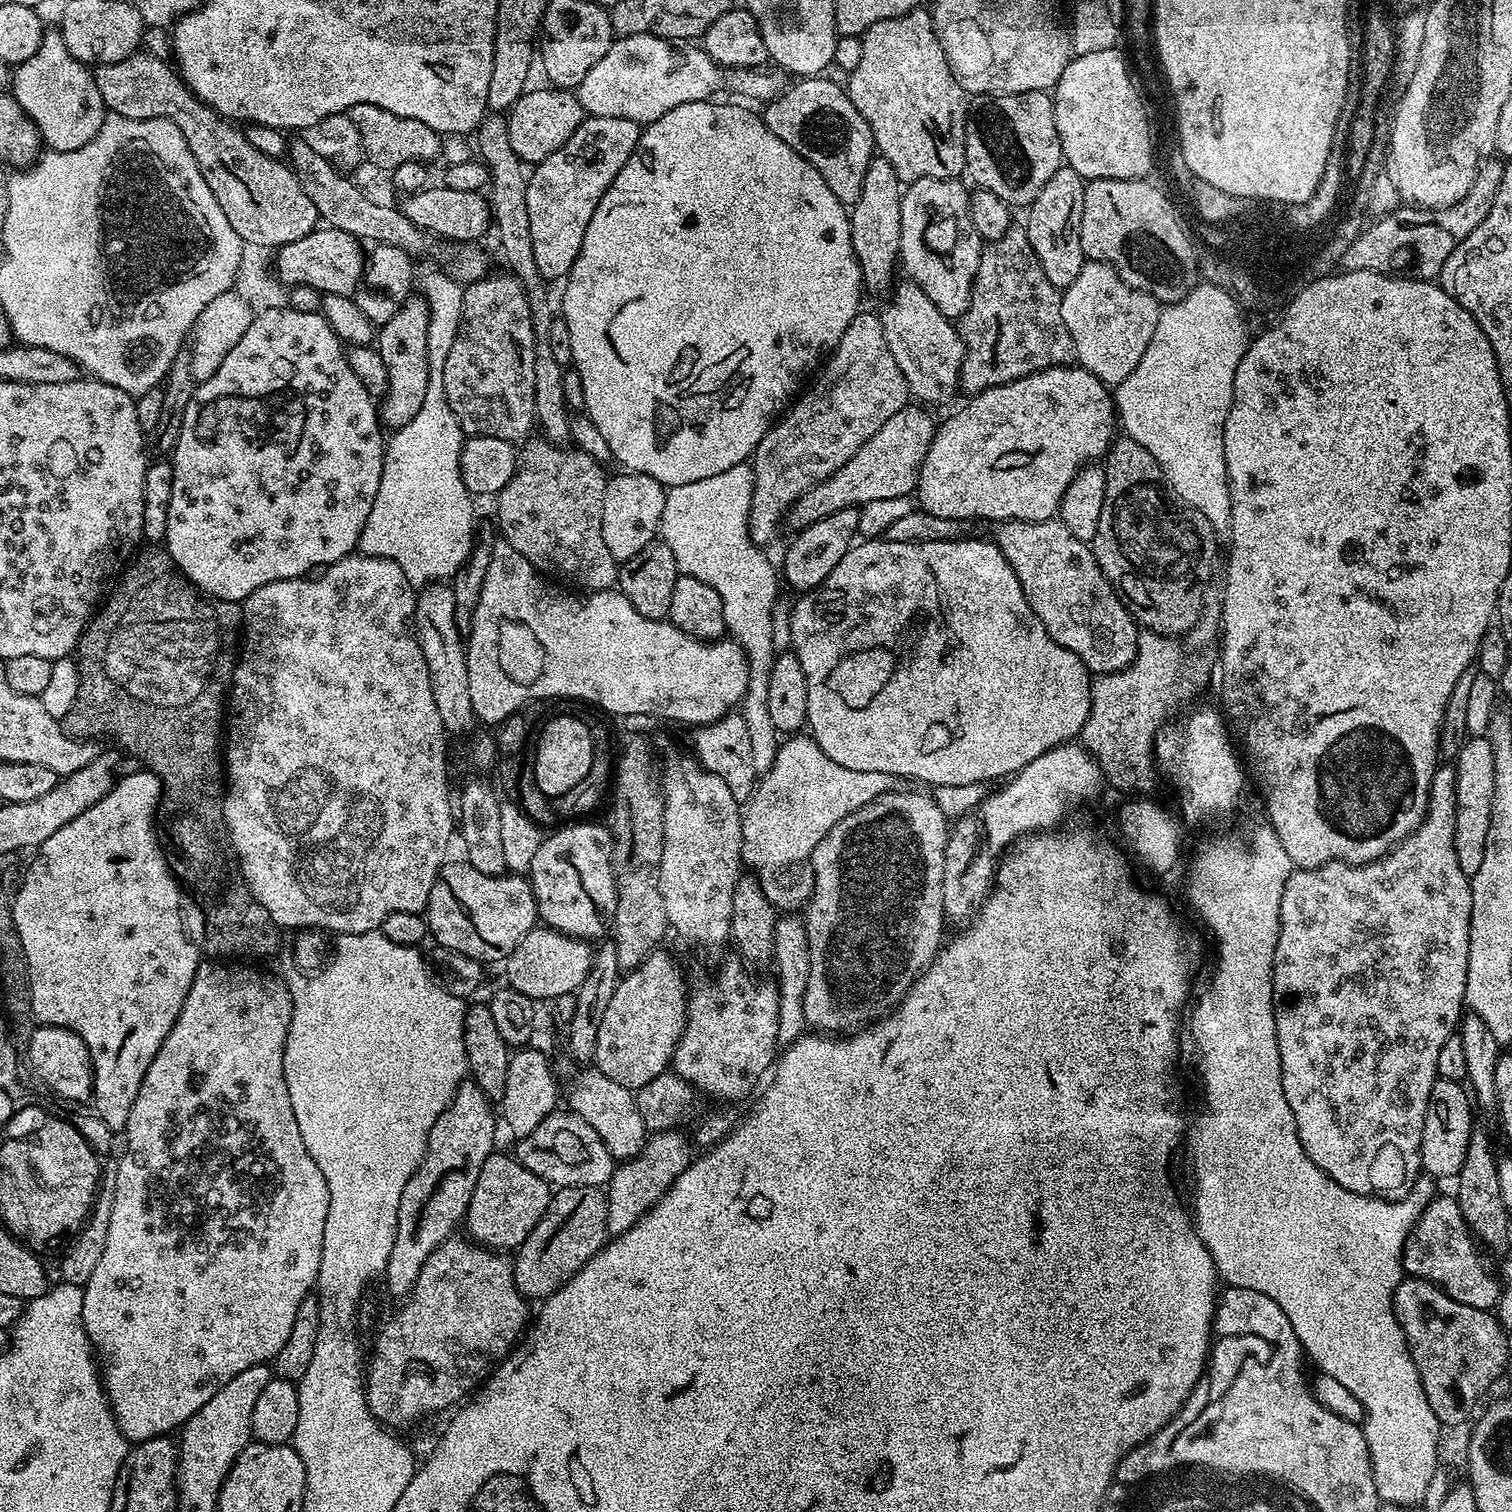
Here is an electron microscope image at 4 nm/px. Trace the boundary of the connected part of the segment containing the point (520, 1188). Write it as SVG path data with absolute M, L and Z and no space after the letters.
M500 1150L493 1151L486 1162L482 1162L482 1174L478 1174L478 1182L470 1198L466 1217L467 1235L489 1250L515 1250L530 1230L538 1226L542 1214L546 1214L552 1193L553 1189L547 1181L531 1173L512 1154L503 1156Z

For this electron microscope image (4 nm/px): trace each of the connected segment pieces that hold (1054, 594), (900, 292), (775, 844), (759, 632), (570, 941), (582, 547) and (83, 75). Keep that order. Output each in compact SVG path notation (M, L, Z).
M1059 518L1042 522L1006 520L995 525L994 542L1010 562L1030 602L1058 646L1066 646L1093 675L1125 669L1139 650L1141 629L1119 592L1102 574L1091 547L1074 538Z
M911 282L903 283L891 289L888 305L878 312L886 334L886 346L890 346L890 354L894 354L894 362L898 362L902 378L906 378L909 393L928 406L944 404L960 388L964 343L960 341L957 325L926 298L921 288Z
M796 734L785 739L779 745L772 768L763 773L740 814L744 839L741 861L753 868L749 869L770 903L784 914L795 913L795 908L803 909L814 890L811 858L818 842L822 842L842 818L884 792L893 791L897 784L897 777L890 774L838 766L838 762L826 758L816 741L807 735Z
M748 462L730 466L730 470L714 474L714 478L671 485L664 498L659 535L664 543L670 546L670 550L674 550L674 562L683 575L698 578L698 582L706 582L706 586L714 586L714 590L718 590L718 598L722 598L724 627L731 633L736 643L744 647L744 653L748 655L748 685L752 687L752 696L756 696L752 704L760 704L760 696L764 696L764 680L770 682L772 663L778 655L776 648L778 630L774 626L772 617L772 611L778 603L776 597L778 568L777 565L775 568L760 553L763 551L748 538L748 511L753 490L754 474L752 465Z
M537 926L518 942L503 965L508 975L507 987L526 994L534 1002L554 1002L559 996L571 996L579 988L582 978L590 974L594 948L587 940L567 936L547 926Z
M538 438L533 444L525 443L518 452L518 463L516 465L516 473L514 478L510 478L510 482L503 490L498 493L496 504L496 516L500 519L498 523L498 532L501 537L514 550L518 550L518 554L522 554L522 558L526 558L541 574L547 574L549 577L561 576L564 580L573 580L576 584L581 584L584 590L608 590L617 583L618 580L618 561L610 554L610 550L606 550L606 542L602 539L602 506L604 505L604 495L606 494L606 486L609 477L604 476L605 465L599 460L590 458L590 454L581 452L575 446L557 446L550 444L544 438Z
M45 31L42 46L26 58L26 62L15 65L10 76L10 96L16 99L16 108L25 112L40 131L40 139L51 151L69 152L86 146L98 134L102 126L106 109L102 102L102 94L98 94L95 75L90 71L89 65L83 64L70 50L66 50L66 42L60 37L59 31Z

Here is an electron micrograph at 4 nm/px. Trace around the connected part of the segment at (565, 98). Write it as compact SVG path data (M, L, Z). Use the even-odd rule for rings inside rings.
M543 87L536 88L533 92L525 91L506 112L510 146L518 159L528 166L541 164L546 158L550 158L550 154L561 148L586 118L575 91Z

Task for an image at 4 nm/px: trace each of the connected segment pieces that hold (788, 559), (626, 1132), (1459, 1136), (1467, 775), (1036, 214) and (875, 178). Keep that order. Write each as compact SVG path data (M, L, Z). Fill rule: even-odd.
M843 508L834 510L826 518L814 522L810 526L799 529L792 540L792 545L784 552L784 568L782 564L782 580L792 588L797 588L797 593L811 592L817 588L825 578L842 562L842 558L854 546L859 530L860 508Z
M589 1070L573 1082L572 1089L568 1092L567 1107L593 1127L617 1161L631 1160L639 1154L650 1135L642 1114L638 1114L633 1089L618 1086L618 1082L606 1078L595 1070Z
M1438 1078L1434 1082L1430 1090L1430 1102L1422 1126L1420 1143L1420 1167L1429 1177L1455 1178L1460 1175L1462 1162L1466 1162L1466 1146L1470 1142L1470 1134L1474 1127L1472 1108L1474 1109L1473 1101L1461 1081Z
M1468 736L1454 759L1456 765L1456 821L1454 822L1454 850L1458 854L1458 866L1471 878L1478 874L1482 858L1486 858L1486 834L1490 834L1492 799L1494 798L1494 750L1487 736Z
M1061 166L1051 176L1050 182L1046 182L1042 190L1038 190L1038 198L1034 198L1026 208L1028 212L1026 227L1030 246L1034 246L1034 254L1038 254L1038 262L1046 278L1050 278L1052 285L1061 290L1068 288L1070 282L1078 278L1086 262L1080 237L1085 183L1085 177L1079 176L1074 169Z
M882 158L872 159L866 170L866 182L862 182L862 194L851 205L848 217L854 254L860 263L860 278L867 291L869 288L872 292L887 293L893 283L892 271L898 268L900 258L901 195L902 182L898 174L894 174L894 166Z

